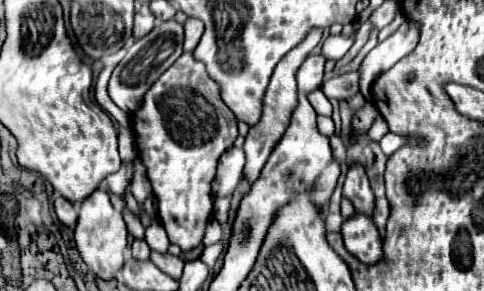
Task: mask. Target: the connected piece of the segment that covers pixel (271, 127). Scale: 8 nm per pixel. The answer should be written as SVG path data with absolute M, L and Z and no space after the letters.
M311 29L309 35L305 37L305 41L301 41L301 45L297 45L297 49L291 49L281 61L279 65L275 67L275 73L271 77L271 83L269 83L269 89L265 93L265 105L263 105L263 117L257 125L253 125L245 137L245 155L247 155L247 163L245 163L245 171L243 171L243 177L245 181L249 183L255 183L263 165L267 163L271 151L275 149L275 145L279 143L279 139L283 137L287 125L289 125L289 117L297 105L297 83L295 83L295 71L299 69L301 61L305 61L305 57L311 53L311 49L319 43L321 39L321 29Z

